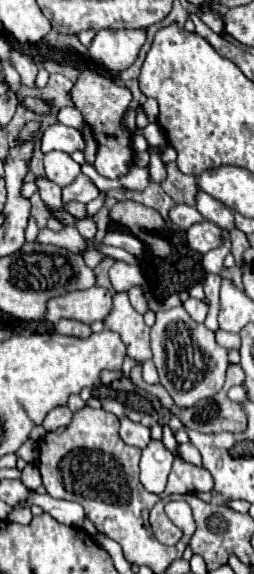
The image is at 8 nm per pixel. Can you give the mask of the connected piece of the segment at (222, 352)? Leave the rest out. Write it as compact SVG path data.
M183 306L157 312L157 320L151 328L151 350L161 386L181 408L189 408L203 398L215 396L225 384L225 370L229 364L227 350L215 342L213 332L207 330L205 324L191 320Z

